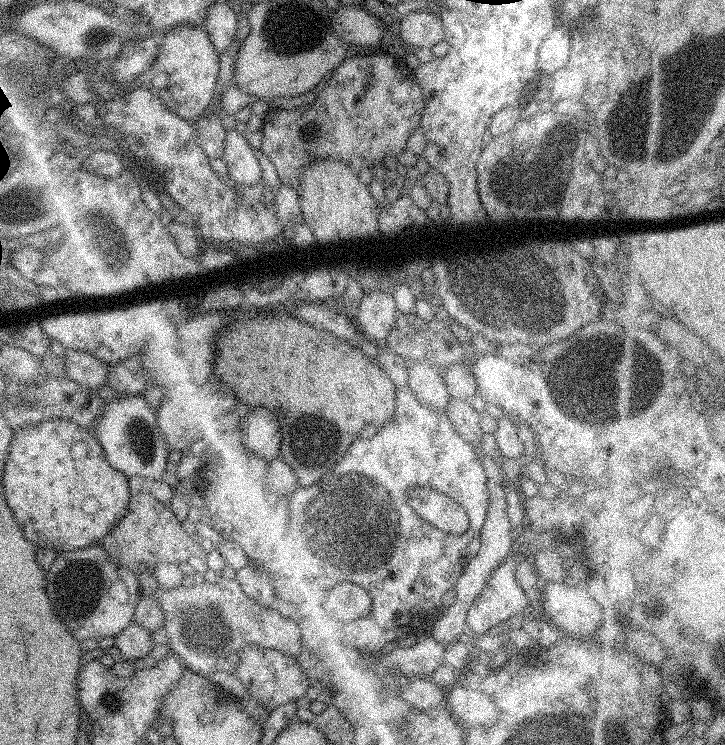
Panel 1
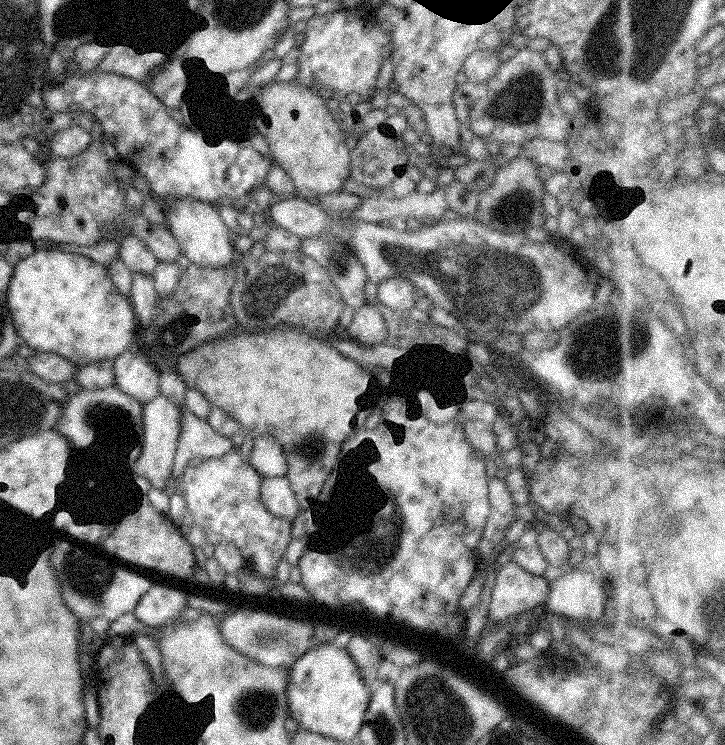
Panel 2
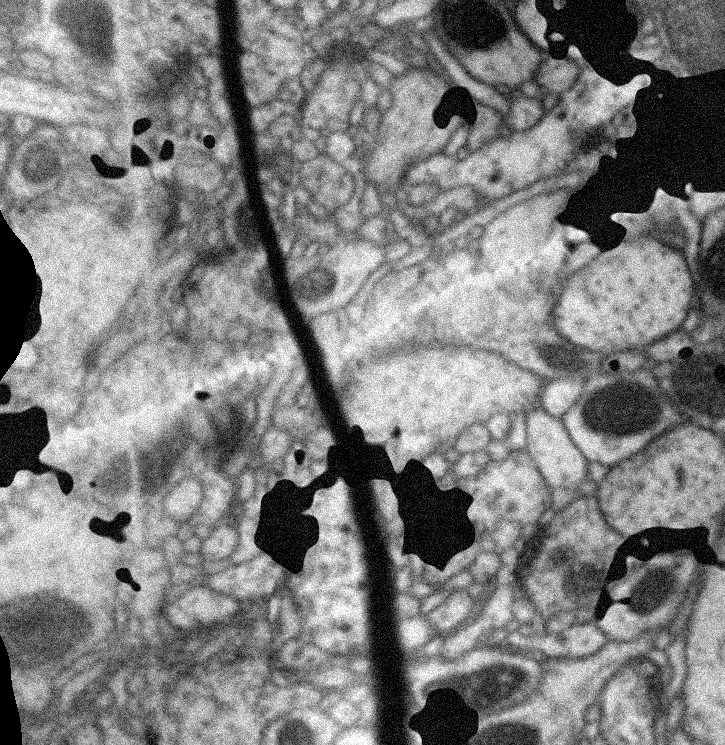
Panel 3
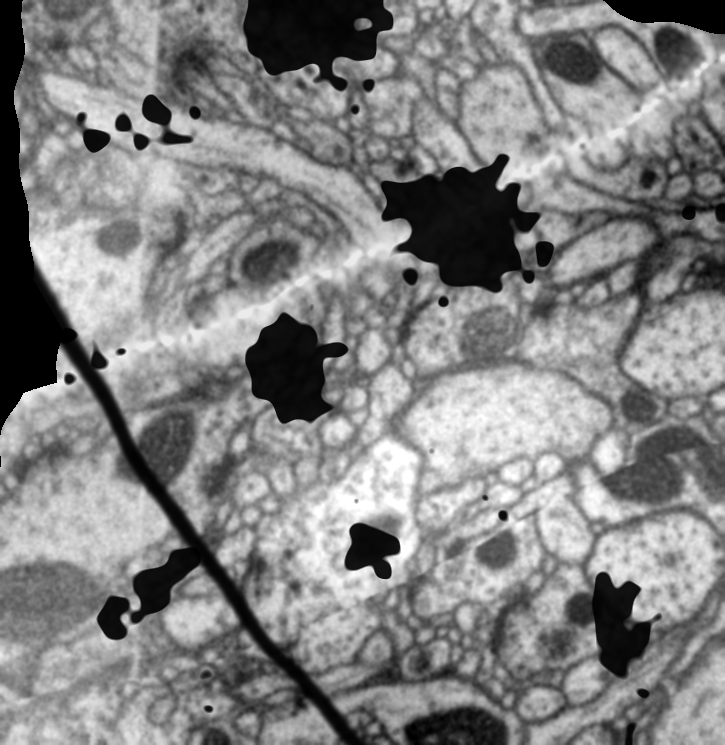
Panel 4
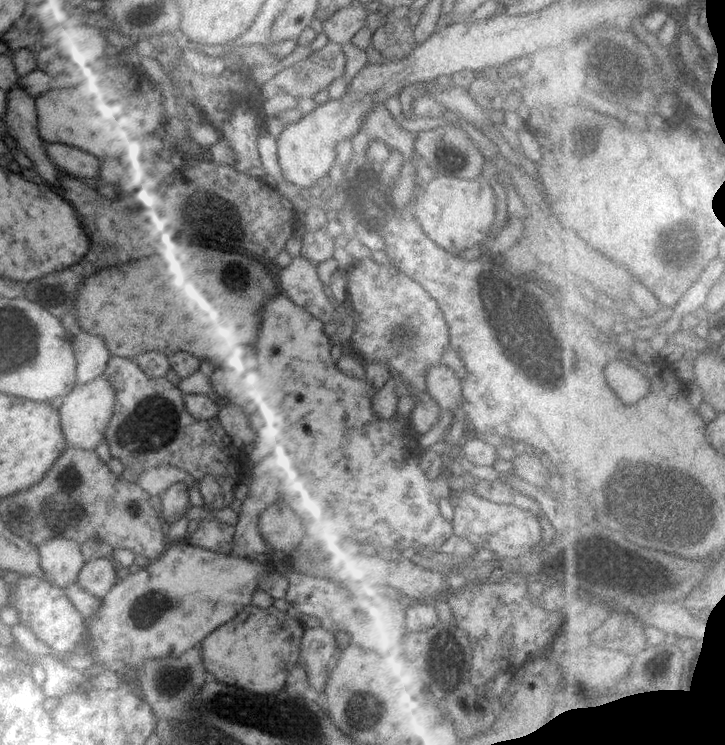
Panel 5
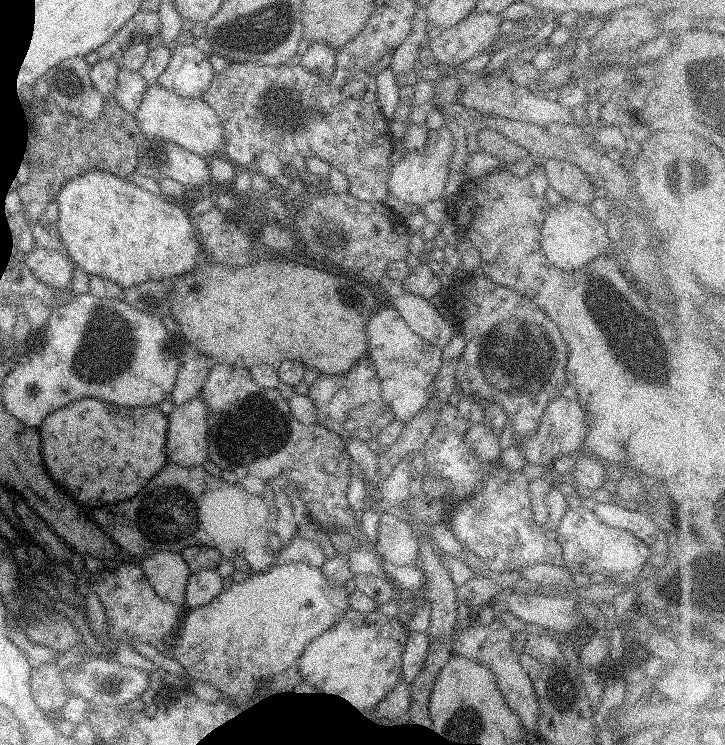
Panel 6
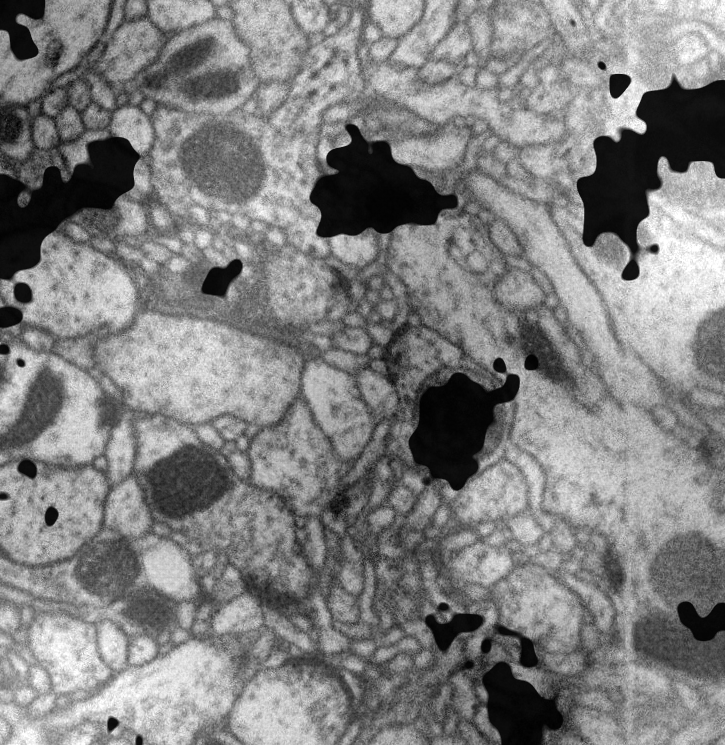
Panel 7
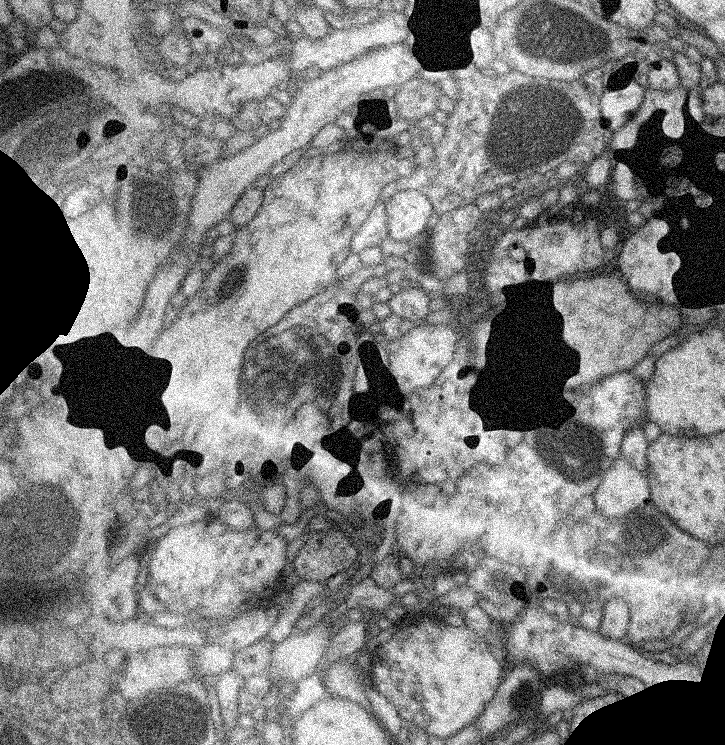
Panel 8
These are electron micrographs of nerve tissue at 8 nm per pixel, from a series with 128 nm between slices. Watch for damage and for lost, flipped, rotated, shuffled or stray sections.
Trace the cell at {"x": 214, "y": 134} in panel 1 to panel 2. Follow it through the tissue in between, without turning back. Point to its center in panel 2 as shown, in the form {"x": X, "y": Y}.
{"x": 171, "y": 85}

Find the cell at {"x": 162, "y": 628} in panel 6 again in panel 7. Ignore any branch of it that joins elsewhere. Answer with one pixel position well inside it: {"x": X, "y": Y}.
{"x": 67, "y": 647}

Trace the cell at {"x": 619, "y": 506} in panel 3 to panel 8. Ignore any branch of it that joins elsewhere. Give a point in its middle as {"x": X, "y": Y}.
{"x": 714, "y": 487}

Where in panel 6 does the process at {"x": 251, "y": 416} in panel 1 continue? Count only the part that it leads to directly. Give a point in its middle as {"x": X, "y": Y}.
{"x": 352, "y": 406}

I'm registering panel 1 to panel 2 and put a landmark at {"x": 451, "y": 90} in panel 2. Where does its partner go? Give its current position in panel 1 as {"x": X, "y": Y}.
{"x": 479, "y": 165}

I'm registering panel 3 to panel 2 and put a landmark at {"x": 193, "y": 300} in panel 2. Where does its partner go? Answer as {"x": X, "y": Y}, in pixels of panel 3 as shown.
{"x": 480, "y": 311}

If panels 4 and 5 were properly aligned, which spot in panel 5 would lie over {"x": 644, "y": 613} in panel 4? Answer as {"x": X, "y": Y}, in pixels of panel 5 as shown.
{"x": 10, "y": 480}

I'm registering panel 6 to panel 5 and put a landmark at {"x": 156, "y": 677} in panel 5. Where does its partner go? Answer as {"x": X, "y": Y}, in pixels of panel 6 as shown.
{"x": 265, "y": 682}

